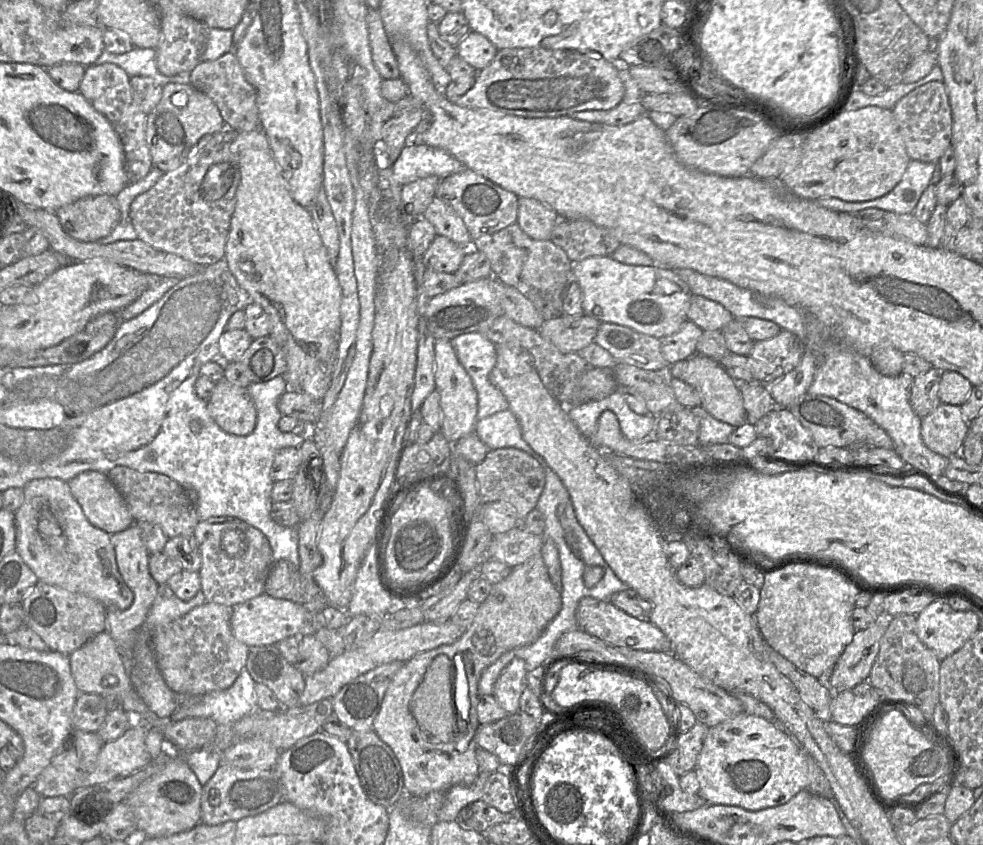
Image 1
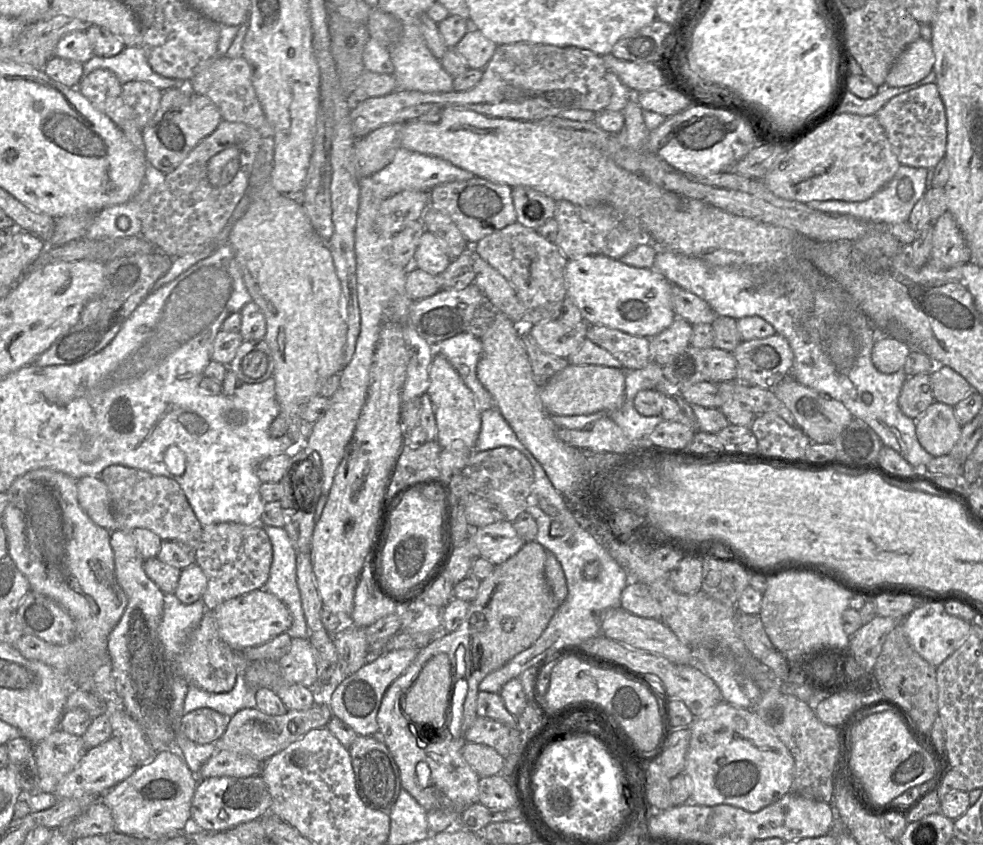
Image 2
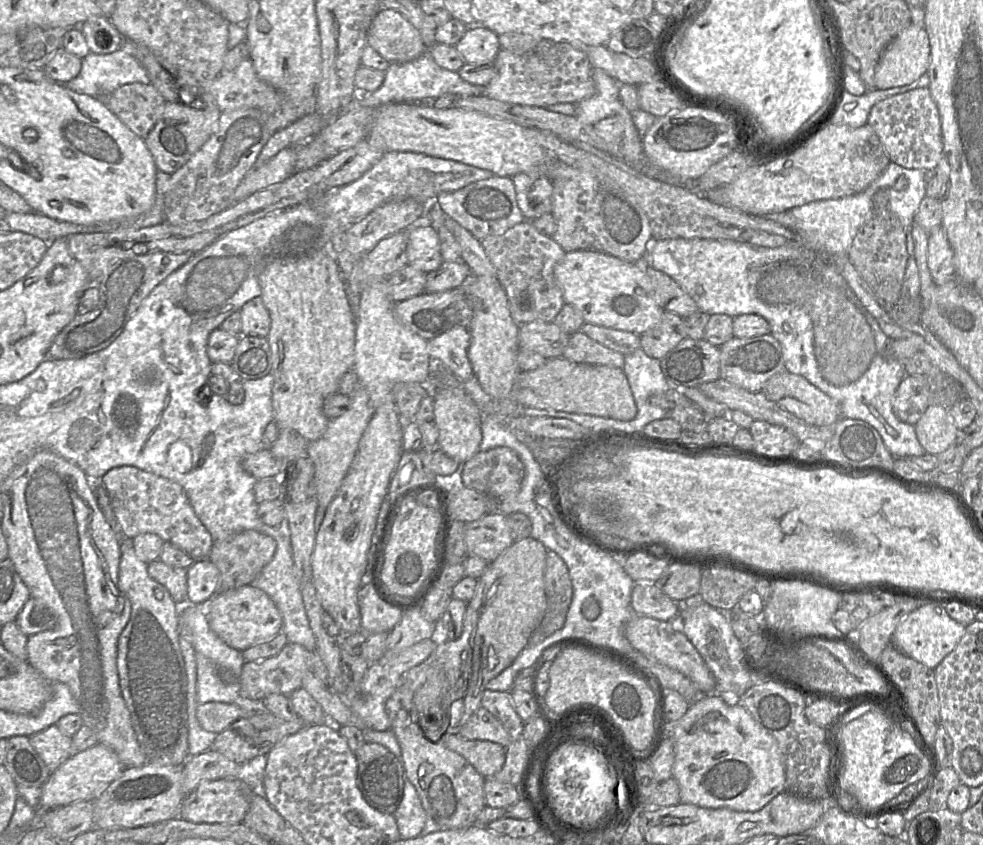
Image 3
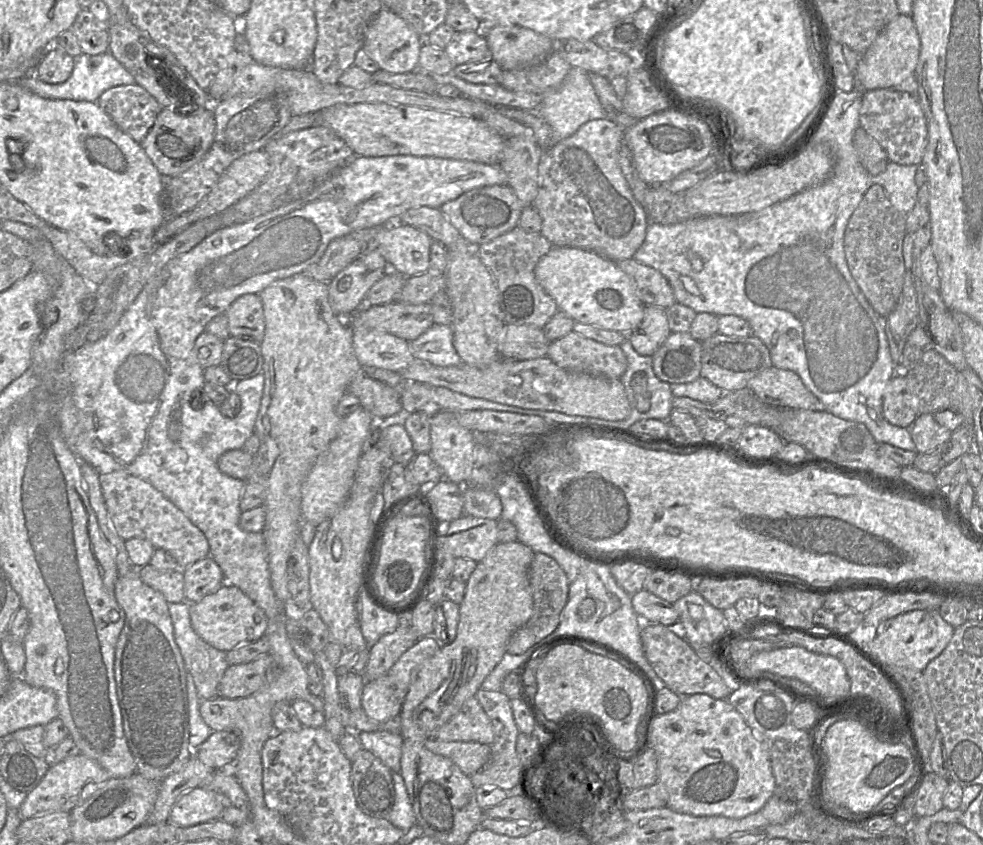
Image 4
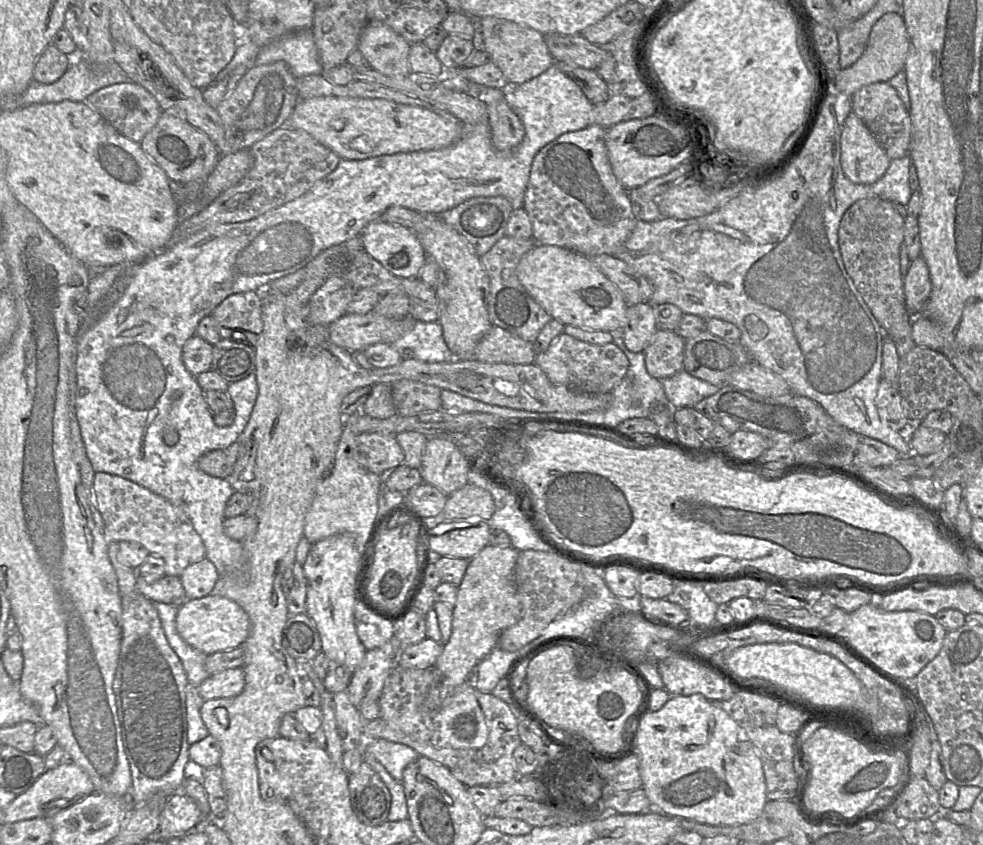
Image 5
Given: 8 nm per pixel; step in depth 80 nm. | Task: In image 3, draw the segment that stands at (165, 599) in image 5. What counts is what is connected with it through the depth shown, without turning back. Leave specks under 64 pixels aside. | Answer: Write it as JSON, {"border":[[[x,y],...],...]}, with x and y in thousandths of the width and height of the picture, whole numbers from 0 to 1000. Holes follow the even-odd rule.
{"border":[[[160,662],[151,667],[150,676],[171,698],[180,716],[190,714],[190,673],[172,670]]]}

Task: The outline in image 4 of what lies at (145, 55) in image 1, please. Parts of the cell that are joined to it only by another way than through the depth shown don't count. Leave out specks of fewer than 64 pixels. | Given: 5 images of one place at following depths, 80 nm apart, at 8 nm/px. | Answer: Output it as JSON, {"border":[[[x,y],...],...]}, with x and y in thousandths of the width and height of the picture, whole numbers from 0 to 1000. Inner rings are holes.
{"border":[[[110,60],[98,65],[83,63],[75,67],[75,70],[74,84],[71,91],[64,98],[46,98],[36,89],[27,89],[16,96],[22,103],[44,116],[90,121],[99,121],[101,115],[114,103],[137,99],[137,93],[134,88]]]}

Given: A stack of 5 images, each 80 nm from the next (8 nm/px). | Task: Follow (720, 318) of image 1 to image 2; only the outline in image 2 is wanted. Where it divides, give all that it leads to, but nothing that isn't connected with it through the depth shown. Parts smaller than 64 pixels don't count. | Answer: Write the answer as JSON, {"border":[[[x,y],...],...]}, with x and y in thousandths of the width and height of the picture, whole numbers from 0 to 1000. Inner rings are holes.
{"border":[[[684,336],[683,359],[689,375],[694,375],[704,385],[724,383],[729,372],[723,362],[708,348]]]}

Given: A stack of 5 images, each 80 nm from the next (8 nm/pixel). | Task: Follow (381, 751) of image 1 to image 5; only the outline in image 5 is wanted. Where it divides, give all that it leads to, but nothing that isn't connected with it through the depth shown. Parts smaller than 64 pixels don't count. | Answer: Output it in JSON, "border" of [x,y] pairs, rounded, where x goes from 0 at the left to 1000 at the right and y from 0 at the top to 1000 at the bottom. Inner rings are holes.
{"border":[[[373,902],[355,916],[355,937],[358,957],[368,974],[385,978],[395,972],[397,937]]]}

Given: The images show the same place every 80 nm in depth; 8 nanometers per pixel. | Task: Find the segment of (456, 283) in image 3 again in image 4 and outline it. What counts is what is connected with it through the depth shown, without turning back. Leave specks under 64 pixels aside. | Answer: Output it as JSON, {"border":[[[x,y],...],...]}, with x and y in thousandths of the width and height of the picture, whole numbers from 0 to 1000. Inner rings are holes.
{"border":[[[433,322],[428,325],[414,328],[412,337],[406,348],[404,356],[415,360],[429,360],[437,357],[439,351],[453,343],[453,324],[439,324]]]}

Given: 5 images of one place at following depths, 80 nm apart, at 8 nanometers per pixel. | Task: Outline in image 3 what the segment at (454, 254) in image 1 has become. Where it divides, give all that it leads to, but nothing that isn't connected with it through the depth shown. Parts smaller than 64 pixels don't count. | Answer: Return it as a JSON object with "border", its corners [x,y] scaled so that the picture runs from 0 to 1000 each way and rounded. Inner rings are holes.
{"border":[[[437,266],[416,270],[413,298],[415,314],[431,323],[445,320],[452,311],[446,275]]]}

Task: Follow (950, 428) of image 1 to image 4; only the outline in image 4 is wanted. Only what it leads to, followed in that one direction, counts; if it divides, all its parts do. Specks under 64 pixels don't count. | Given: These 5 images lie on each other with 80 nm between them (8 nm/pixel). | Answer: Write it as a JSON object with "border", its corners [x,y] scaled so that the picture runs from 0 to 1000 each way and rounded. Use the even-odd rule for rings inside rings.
{"border":[[[949,489],[938,490],[930,499],[927,516],[935,537],[954,534],[962,525],[968,515],[968,510],[956,503]]]}

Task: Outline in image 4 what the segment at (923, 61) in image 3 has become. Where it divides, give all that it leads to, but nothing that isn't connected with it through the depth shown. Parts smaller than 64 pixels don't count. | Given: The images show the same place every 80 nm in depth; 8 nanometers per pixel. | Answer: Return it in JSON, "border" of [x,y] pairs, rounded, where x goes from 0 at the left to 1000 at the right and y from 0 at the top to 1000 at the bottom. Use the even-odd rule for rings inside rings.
{"border":[[[915,17],[875,67],[869,88],[870,105],[904,105],[930,90],[936,64],[936,45],[927,19]]]}

